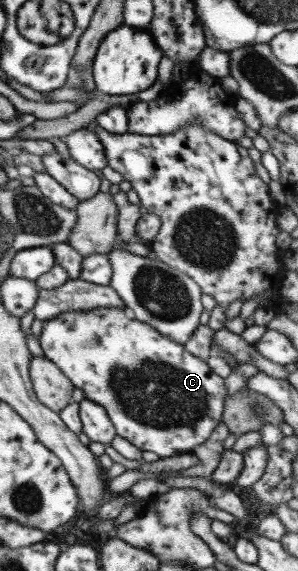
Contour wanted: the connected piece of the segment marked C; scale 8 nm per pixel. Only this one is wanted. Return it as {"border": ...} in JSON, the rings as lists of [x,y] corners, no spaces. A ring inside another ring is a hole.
{"border":[[[101,307],[88,311],[62,312],[56,318],[44,323],[39,341],[42,350],[44,350],[45,359],[54,363],[66,375],[66,378],[70,379],[74,388],[81,389],[84,392],[85,399],[100,405],[107,412],[110,421],[114,424],[116,435],[130,441],[130,443],[142,451],[152,451],[152,453],[160,456],[160,458],[172,458],[181,454],[193,453],[194,448],[204,443],[210,437],[215,427],[222,422],[226,398],[224,379],[213,373],[204,361],[197,359],[194,355],[185,351],[185,348],[180,343],[162,336],[151,325],[133,319],[131,312],[126,308]]]}

